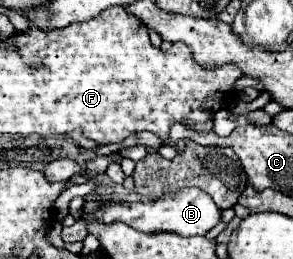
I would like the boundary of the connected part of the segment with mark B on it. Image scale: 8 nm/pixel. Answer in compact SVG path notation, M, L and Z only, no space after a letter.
M185 188L179 194L171 194L165 200L155 200L155 202L111 202L111 204L101 206L95 214L87 214L87 216L103 224L113 224L115 220L119 220L147 234L173 232L179 236L203 236L215 224L221 222L221 210L199 188Z

